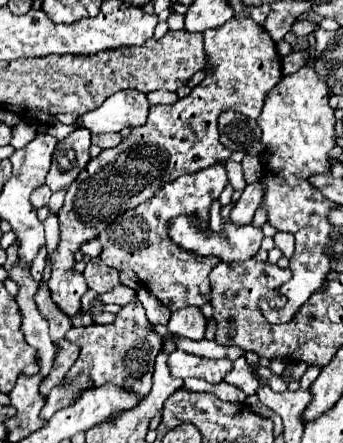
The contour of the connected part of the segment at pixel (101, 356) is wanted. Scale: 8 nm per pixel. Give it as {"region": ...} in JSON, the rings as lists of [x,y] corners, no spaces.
{"region":[[[140,302],[126,304],[118,312],[114,324],[108,324],[108,326],[92,324],[86,328],[70,328],[66,334],[66,340],[70,340],[80,348],[80,356],[70,368],[70,372],[66,374],[64,384],[70,384],[74,376],[84,374],[92,380],[94,386],[116,384],[142,398],[150,394],[154,360],[162,350],[162,338],[150,328],[150,322],[144,314],[144,306]]]}

